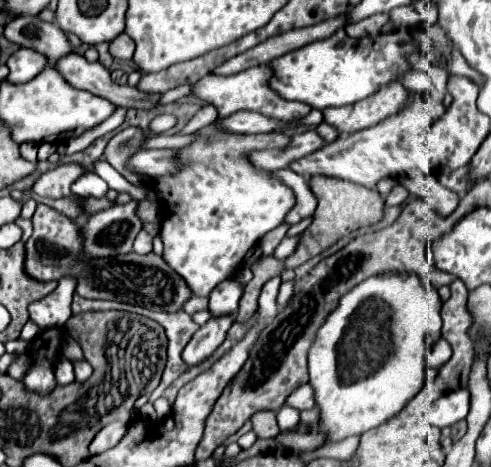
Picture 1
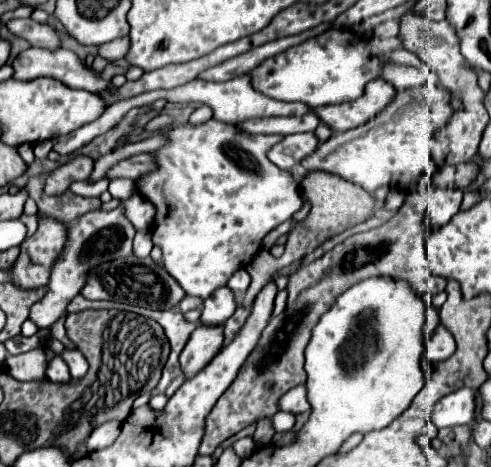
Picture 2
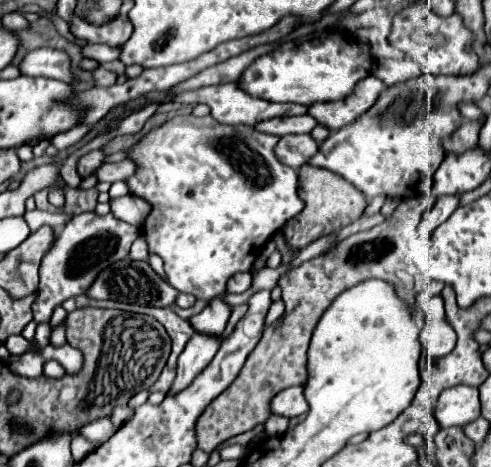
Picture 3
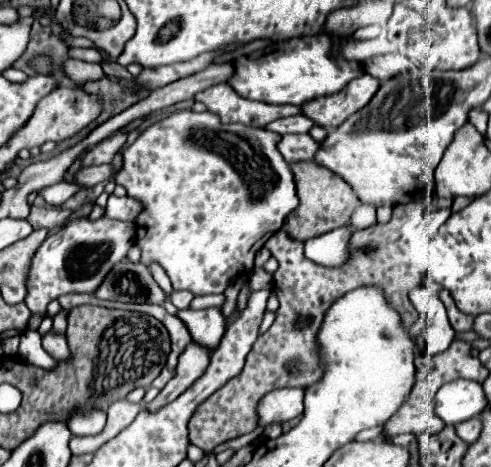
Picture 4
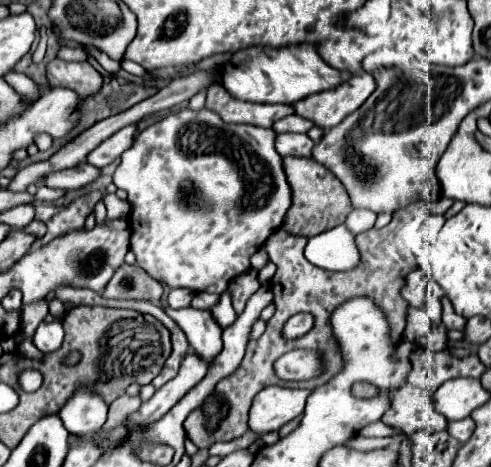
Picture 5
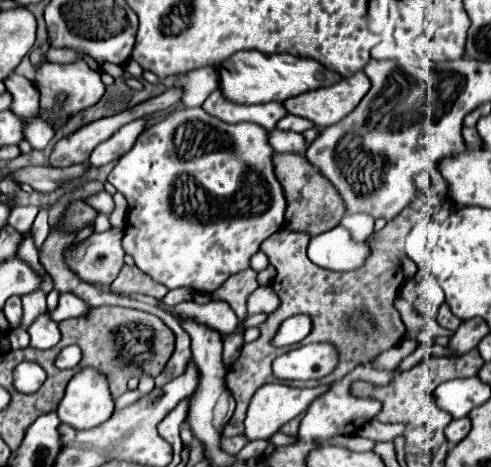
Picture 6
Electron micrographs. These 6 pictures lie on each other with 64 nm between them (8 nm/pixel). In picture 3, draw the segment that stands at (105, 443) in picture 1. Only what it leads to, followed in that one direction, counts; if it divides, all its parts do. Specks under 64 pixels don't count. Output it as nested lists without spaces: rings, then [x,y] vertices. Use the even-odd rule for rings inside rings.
[[[100,418],[100,420],[94,420],[90,424],[84,424],[78,432],[92,442],[106,442],[114,434],[114,428],[112,428],[110,418]]]

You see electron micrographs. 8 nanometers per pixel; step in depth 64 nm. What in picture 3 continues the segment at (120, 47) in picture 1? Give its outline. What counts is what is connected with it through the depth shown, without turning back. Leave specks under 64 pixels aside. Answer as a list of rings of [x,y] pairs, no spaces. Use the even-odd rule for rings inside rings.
[[[88,44],[88,46],[82,48],[84,58],[92,58],[92,60],[96,60],[100,64],[116,60],[118,54],[120,54],[120,48],[108,48],[104,44]]]

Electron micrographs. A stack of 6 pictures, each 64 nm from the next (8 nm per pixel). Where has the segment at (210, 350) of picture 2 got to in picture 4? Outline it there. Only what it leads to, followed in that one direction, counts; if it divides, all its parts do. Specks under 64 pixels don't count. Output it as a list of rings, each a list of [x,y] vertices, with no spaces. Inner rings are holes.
[[[190,344],[180,356],[176,376],[144,408],[148,412],[156,412],[156,410],[164,408],[166,404],[174,402],[182,392],[186,392],[206,372],[208,362],[210,362],[210,352],[204,352],[204,348],[196,348],[196,344]]]

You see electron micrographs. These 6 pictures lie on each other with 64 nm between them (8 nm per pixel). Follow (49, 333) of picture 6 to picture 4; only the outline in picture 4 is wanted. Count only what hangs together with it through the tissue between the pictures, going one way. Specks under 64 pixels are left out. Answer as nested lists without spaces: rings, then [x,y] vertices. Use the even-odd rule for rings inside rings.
[[[50,330],[50,332],[46,332],[46,334],[42,336],[42,348],[44,348],[54,360],[66,360],[66,358],[70,356],[64,334],[56,334],[54,330]]]

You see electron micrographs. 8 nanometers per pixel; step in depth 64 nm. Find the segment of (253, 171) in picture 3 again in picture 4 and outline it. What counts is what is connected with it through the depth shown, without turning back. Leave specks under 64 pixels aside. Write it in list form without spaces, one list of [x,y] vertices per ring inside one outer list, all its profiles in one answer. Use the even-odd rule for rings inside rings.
[[[180,110],[174,112],[172,116],[148,126],[134,144],[130,144],[124,150],[124,164],[116,174],[116,184],[124,186],[128,190],[130,198],[140,200],[142,204],[142,212],[136,216],[136,244],[142,250],[142,258],[140,262],[150,266],[152,262],[160,264],[164,268],[164,272],[168,274],[168,278],[172,280],[174,290],[190,290],[196,296],[202,294],[222,294],[226,290],[226,286],[232,282],[234,276],[244,276],[248,272],[252,272],[254,268],[254,256],[256,252],[264,246],[264,242],[282,228],[286,216],[296,208],[298,200],[296,200],[296,188],[294,188],[294,180],[292,180],[292,172],[286,172],[286,162],[280,156],[276,144],[280,142],[280,136],[276,132],[264,130],[264,128],[254,128],[254,126],[244,126],[244,124],[222,124],[220,118],[212,112],[192,112],[192,110]]]

